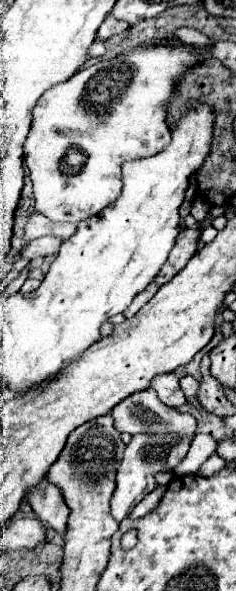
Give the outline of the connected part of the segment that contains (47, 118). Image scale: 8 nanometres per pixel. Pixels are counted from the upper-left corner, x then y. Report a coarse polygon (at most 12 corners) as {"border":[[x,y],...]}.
{"border":[[135,46],[49,88],[25,140],[35,210],[95,216],[167,148],[205,46]]}

